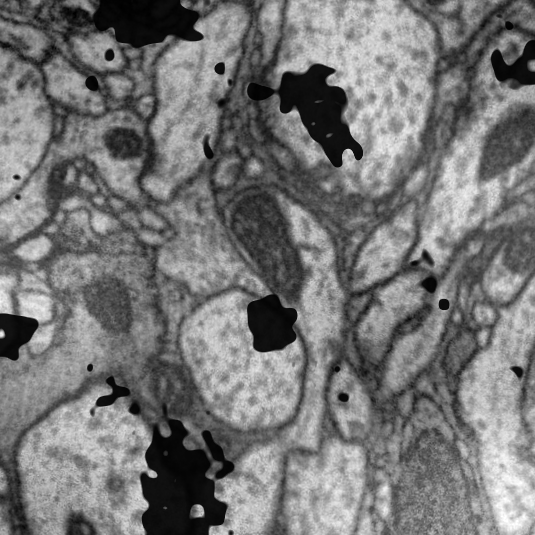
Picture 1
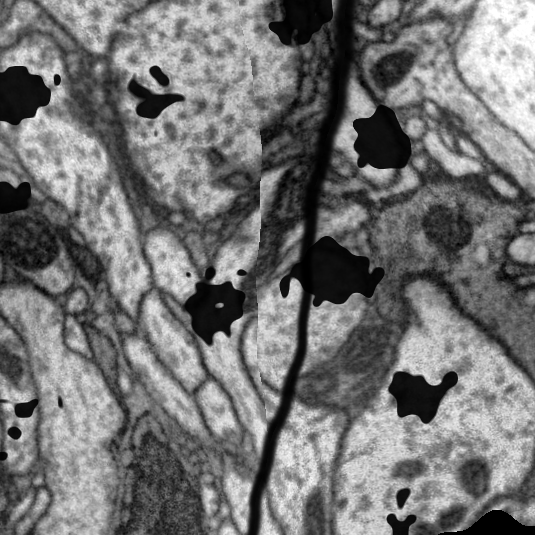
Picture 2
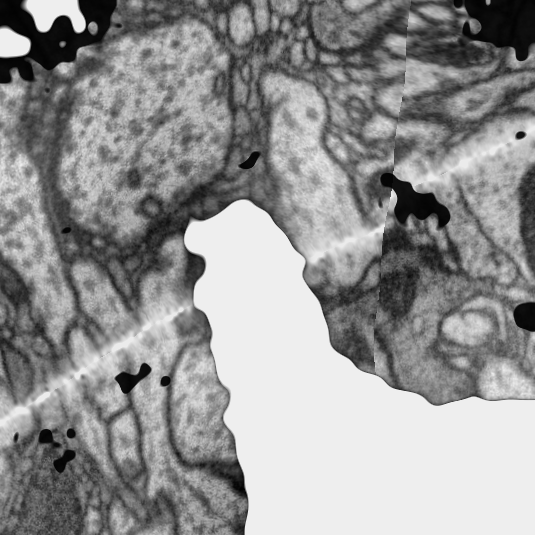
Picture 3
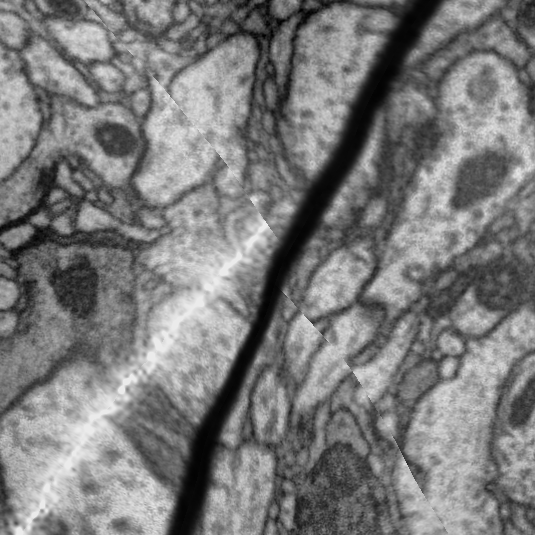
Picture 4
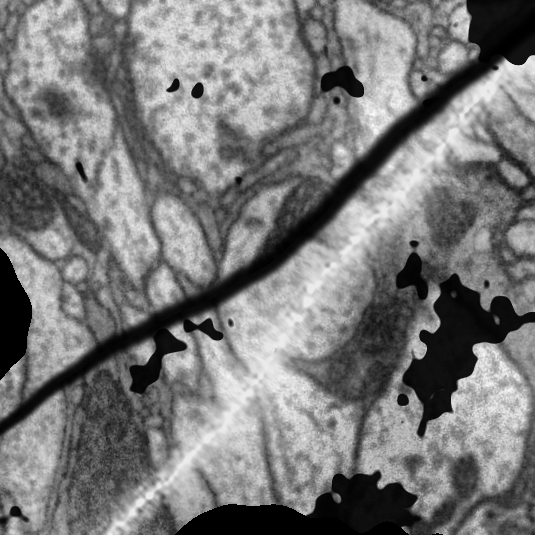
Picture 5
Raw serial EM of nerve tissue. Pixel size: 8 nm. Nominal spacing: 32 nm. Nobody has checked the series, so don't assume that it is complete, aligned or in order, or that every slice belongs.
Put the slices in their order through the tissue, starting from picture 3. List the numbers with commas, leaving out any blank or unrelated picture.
3, 2, 5, 4, 1

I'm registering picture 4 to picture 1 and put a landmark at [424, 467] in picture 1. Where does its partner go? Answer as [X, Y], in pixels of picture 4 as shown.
[329, 484]

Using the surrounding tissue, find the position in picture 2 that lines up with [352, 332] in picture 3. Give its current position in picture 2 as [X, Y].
[404, 238]

